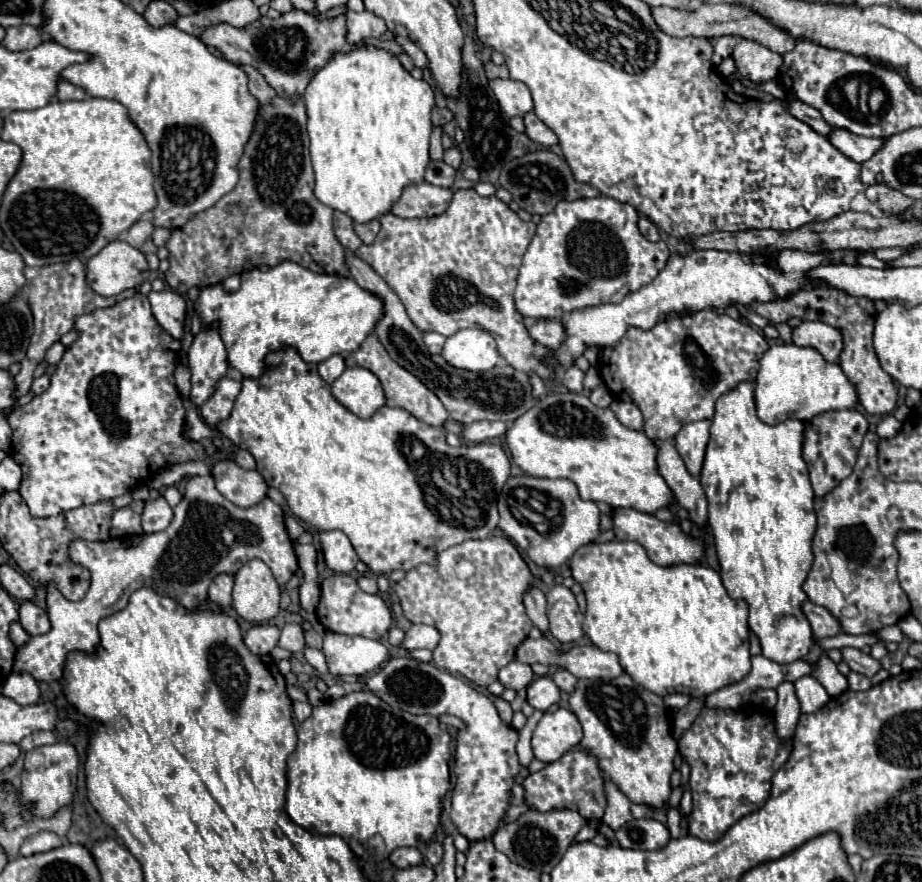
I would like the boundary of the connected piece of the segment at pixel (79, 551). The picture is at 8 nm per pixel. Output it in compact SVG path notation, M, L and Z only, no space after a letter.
M208 475L190 477L182 501L174 507L174 519L162 533L124 535L96 543L78 539L70 545L70 557L90 569L92 583L86 597L80 601L68 601L54 583L48 585L46 603L52 629L46 635L30 637L14 661L14 671L28 671L36 681L50 683L64 679L66 659L72 651L96 653L96 645L100 643L100 619L124 609L130 595L142 585L158 595L174 599L186 611L194 611L206 601L214 577L222 573L236 575L250 559L264 561L280 587L298 571L294 543L288 537L282 507L264 497L260 503L242 509L220 495L214 487L214 479Z

